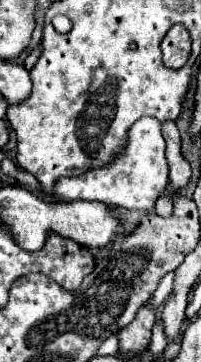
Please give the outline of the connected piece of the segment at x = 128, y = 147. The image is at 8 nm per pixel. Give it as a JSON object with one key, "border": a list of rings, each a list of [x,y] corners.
{"border":[[[142,117],[136,121],[126,137],[126,143],[120,147],[118,155],[106,167],[96,167],[92,171],[86,171],[78,177],[62,177],[54,183],[54,197],[62,201],[72,201],[72,199],[92,199],[92,201],[102,201],[106,205],[116,205],[124,209],[138,209],[138,211],[154,211],[154,201],[160,197],[160,193],[168,185],[168,163],[164,157],[164,139],[160,133],[160,121],[152,117]]]}

